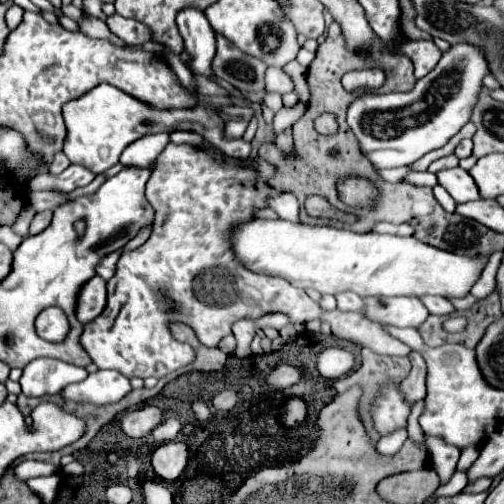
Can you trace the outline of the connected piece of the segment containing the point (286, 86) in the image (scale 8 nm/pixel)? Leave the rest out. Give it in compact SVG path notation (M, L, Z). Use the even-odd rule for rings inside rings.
M268 69L266 71L266 93L286 93L290 91L290 79L286 79L286 75L282 75L282 69Z

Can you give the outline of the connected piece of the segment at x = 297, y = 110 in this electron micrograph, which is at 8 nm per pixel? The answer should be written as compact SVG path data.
M294 105L294 107L282 107L276 115L274 115L274 123L272 123L272 127L274 127L274 137L278 137L284 129L288 129L298 117L302 117L304 115L304 111L306 111L306 107L302 107L302 105Z

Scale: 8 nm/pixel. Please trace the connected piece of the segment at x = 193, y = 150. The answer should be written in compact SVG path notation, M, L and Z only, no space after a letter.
M168 144L156 160L156 169L152 172L145 188L146 197L152 203L156 217L154 217L154 229L144 245L140 245L134 251L122 253L116 266L114 277L108 281L108 303L104 311L90 323L84 323L84 331L80 335L80 343L90 355L90 359L96 363L98 369L116 369L126 377L164 377L172 371L178 371L180 367L186 367L194 361L194 349L186 343L178 343L172 339L172 335L166 331L166 323L182 321L190 325L198 339L206 347L216 347L216 343L230 335L230 327L234 321L242 317L262 317L266 313L284 313L290 317L290 325L296 323L308 323L318 319L320 323L328 322L332 327L332 335L344 341L350 341L358 347L368 347L374 353L384 355L408 355L410 347L404 345L400 339L392 337L382 325L394 325L394 327L418 327L428 317L426 307L416 297L364 297L364 309L360 313L343 312L335 309L331 312L324 311L318 303L314 303L306 291L292 287L284 279L278 277L266 277L266 275L254 275L244 273L242 265L234 261L230 255L230 245L226 239L226 233L230 225L250 219L254 213L254 207L264 205L264 197L272 191L266 183L260 183L256 173L246 167L238 167L234 161L226 165L218 165L206 149L198 149L194 145L182 145L182 153L179 145Z

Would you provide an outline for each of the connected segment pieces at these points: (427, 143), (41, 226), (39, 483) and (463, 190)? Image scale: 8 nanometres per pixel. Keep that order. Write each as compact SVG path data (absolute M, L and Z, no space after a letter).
M452 45L450 51L442 55L434 71L426 77L418 79L414 89L408 93L376 93L376 91L362 91L350 105L348 105L348 125L360 143L360 151L368 157L368 161L382 169L382 167L406 167L426 153L442 147L454 137L468 121L470 121L470 107L478 97L478 87L482 87L482 77L488 73L486 59L482 59L482 51L470 45Z
M51 210L37 213L31 222L29 228L29 235L36 235L42 232L50 225L52 218L53 218L53 211Z
M48 475L48 477L34 477L34 479L26 479L26 485L34 491L40 493L44 497L44 503L52 503L56 489L60 483L60 475Z
M462 167L440 169L440 171L436 173L436 177L438 177L438 183L454 197L456 203L466 203L466 201L480 199L478 187L476 187L474 179L472 179L470 173L464 171Z

